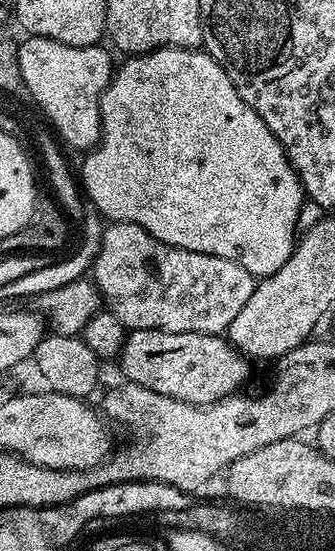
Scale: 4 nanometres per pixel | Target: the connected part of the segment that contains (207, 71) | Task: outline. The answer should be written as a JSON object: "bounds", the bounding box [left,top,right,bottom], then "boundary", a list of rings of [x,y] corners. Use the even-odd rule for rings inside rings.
{"bounds":[81,48,307,279],"boundary":[[[200,48],[196,49],[155,49],[144,55],[129,55],[125,62],[116,66],[109,86],[101,97],[101,139],[84,154],[85,162],[81,165],[81,181],[85,184],[88,204],[94,206],[102,218],[110,222],[126,221],[143,227],[155,239],[168,245],[177,245],[180,249],[195,251],[203,255],[215,255],[219,259],[231,259],[241,264],[255,279],[269,277],[293,254],[295,238],[299,233],[297,220],[301,206],[307,198],[301,188],[301,181],[289,156],[279,143],[276,135],[269,130],[267,123],[235,91],[233,80],[215,63],[215,59]]]}

